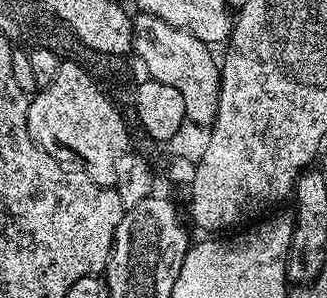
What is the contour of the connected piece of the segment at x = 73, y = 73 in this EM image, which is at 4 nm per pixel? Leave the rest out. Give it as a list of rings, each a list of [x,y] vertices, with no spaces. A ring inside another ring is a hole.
[[[65,61],[54,79],[30,98],[27,125],[33,142],[53,160],[94,179],[101,187],[113,187],[126,158],[122,152],[125,148],[122,126],[127,119],[121,116],[121,111],[84,69],[77,63]]]

